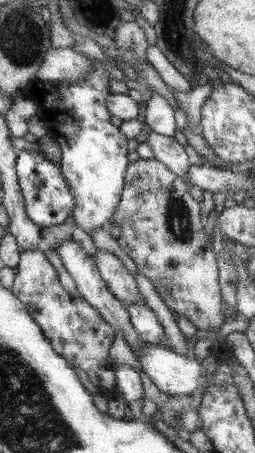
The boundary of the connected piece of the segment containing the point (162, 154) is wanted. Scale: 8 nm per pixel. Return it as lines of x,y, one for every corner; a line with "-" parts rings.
150,129
145,143
153,152
153,159
184,179
184,173
190,164
187,162
188,158
184,153
184,147
179,145
174,137
164,137

